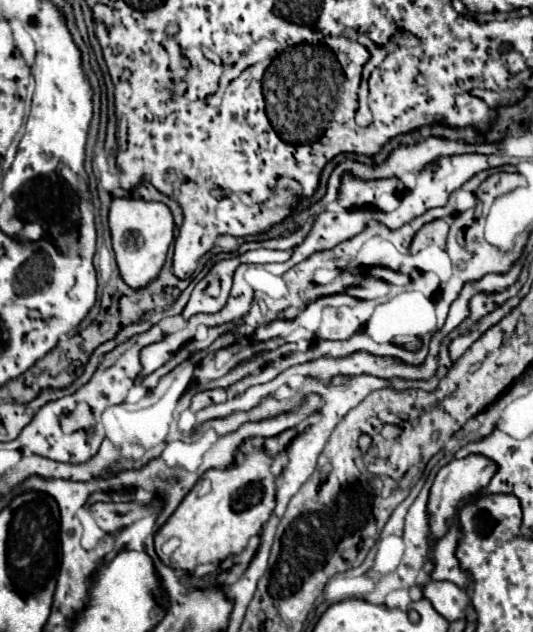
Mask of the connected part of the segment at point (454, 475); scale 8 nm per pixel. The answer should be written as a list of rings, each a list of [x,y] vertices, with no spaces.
[[[480,456],[452,460],[444,468],[440,468],[440,472],[436,474],[436,480],[434,480],[432,488],[430,488],[430,498],[428,498],[428,506],[426,506],[426,510],[430,514],[430,518],[428,518],[428,550],[430,552],[436,546],[436,542],[454,524],[458,502],[462,502],[464,498],[476,494],[480,488],[488,486],[488,478],[492,478],[492,462],[488,462],[488,458],[480,458]]]

